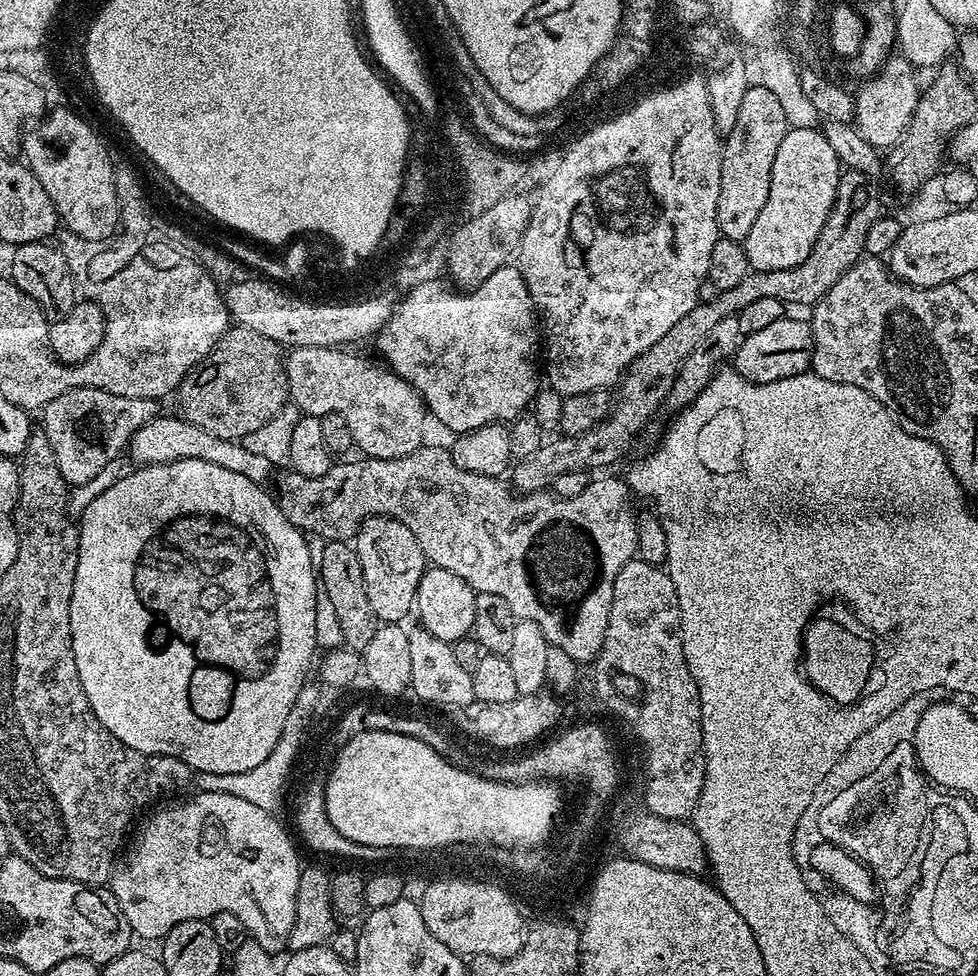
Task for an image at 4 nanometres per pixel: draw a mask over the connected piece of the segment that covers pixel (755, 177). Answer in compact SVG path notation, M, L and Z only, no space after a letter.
M754 85L743 95L742 106L734 128L726 136L724 165L722 166L722 194L718 206L718 226L725 240L741 242L750 234L750 229L770 198L770 174L774 170L774 154L782 146L782 138L788 133L789 125L785 111L777 95L762 86Z

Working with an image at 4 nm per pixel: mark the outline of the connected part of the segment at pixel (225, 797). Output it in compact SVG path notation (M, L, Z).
M197 791L195 795L169 808L157 807L157 812L141 826L136 841L127 845L122 859L112 870L111 899L139 939L141 936L144 940L159 941L178 922L211 921L213 916L225 912L241 920L249 937L268 953L285 951L294 930L302 867L293 833L288 833L273 813L243 798L234 798L234 794Z

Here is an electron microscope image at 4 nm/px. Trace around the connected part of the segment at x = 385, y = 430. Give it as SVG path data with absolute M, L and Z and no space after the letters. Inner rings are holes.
M343 347L293 348L286 356L288 395L303 415L342 414L350 426L353 445L361 448L365 457L374 460L402 458L421 447L424 416L426 420L424 401L401 376L376 364Z

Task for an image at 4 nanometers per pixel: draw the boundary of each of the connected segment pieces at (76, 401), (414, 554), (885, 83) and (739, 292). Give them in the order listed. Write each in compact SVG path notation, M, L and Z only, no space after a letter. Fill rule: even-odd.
M68 388L66 394L58 394L54 402L42 409L42 430L58 458L58 470L69 486L90 482L94 474L102 471L110 461L117 459L120 451L127 449L132 436L142 426L158 415L158 404L146 398L118 398L118 394L106 394L106 390Z
M371 516L360 523L354 537L358 562L362 562L362 578L366 578L366 596L377 621L398 624L416 607L418 586L426 571L426 561L418 538L393 516Z
M896 54L887 59L884 67L871 78L865 79L860 92L855 93L856 113L854 127L878 150L891 150L908 132L914 110L920 101L921 85L916 85L917 73L905 56Z
M852 174L845 175L841 179L840 189L836 192L836 201L832 207L832 212L826 218L826 226L822 226L822 234L818 236L818 242L814 242L814 250L810 250L810 254L801 264L786 270L749 271L748 276L742 278L742 282L738 282L738 286L730 286L730 290L725 292L716 292L713 295L713 300L708 300L708 298L701 299L700 303L694 306L694 310L690 310L690 314L686 314L686 318L682 318L661 341L656 342L654 346L650 346L650 350L646 350L646 354L642 354L628 367L628 371L624 373L624 378L618 385L620 401L618 399L615 401L611 413L603 421L585 433L582 438L549 439L537 452L528 456L525 460L516 460L510 468L511 487L520 494L543 492L553 487L558 474L570 474L571 472L591 473L592 468L600 468L596 470L611 469L608 468L611 464L618 463L627 454L628 443L639 434L644 423L655 414L660 404L662 406L667 401L671 387L674 386L675 377L679 373L682 364L686 361L687 356L698 346L698 342L702 342L702 338L706 333L714 330L714 326L718 326L718 322L722 322L722 318L739 314L742 310L746 310L746 306L750 306L750 302L758 302L758 298L778 298L785 306L792 306L792 304L814 306L817 304L826 292L838 282L838 278L842 278L842 274L846 274L846 270L850 270L850 266L854 266L865 255L866 234L870 230L870 226L874 226L874 222L880 219L882 215L879 194L872 188L863 188L862 185L856 184L855 179L857 180L857 177Z

